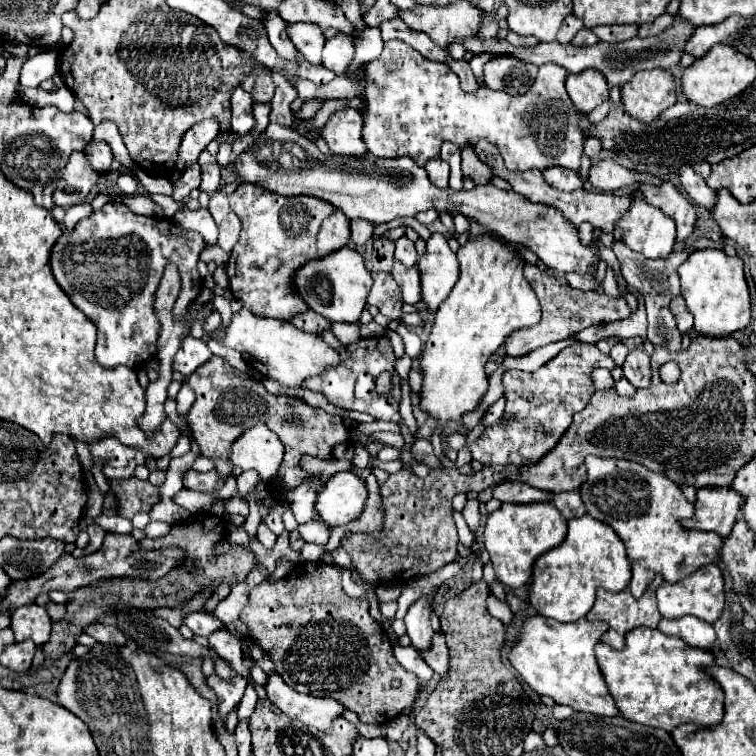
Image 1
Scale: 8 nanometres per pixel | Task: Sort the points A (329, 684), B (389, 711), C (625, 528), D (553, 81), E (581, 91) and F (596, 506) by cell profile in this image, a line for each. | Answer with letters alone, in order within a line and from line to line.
A B
C F
D
E

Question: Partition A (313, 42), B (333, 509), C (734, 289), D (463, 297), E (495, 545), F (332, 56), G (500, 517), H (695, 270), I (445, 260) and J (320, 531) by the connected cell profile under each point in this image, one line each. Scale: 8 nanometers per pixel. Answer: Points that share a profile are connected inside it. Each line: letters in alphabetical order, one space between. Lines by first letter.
A
B
C H
D
E G
F
I
J

